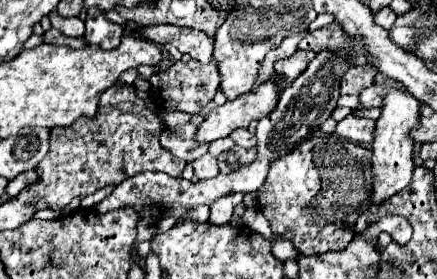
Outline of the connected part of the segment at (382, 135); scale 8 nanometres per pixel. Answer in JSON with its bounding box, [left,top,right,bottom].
[372,88,420,204]

